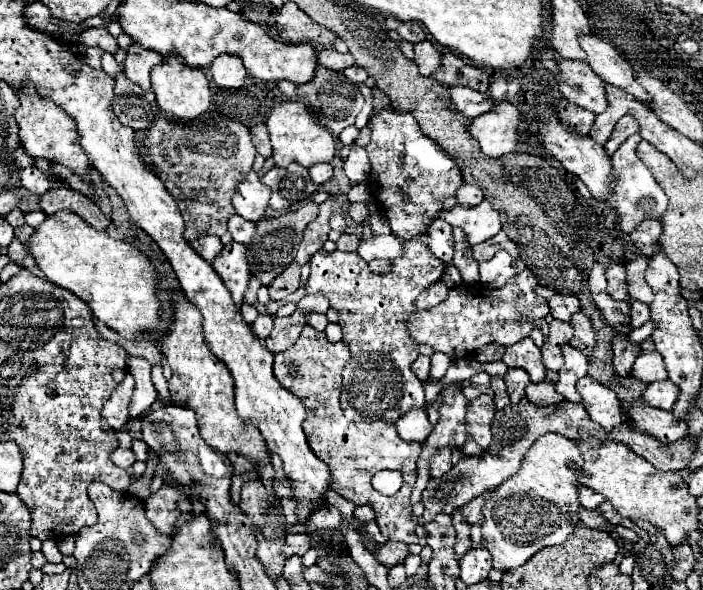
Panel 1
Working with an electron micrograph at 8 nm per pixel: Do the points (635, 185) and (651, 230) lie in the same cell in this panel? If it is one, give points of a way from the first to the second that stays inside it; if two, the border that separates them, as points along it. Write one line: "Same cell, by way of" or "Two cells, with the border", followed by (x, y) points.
Two cells, with the border (630, 233), (632, 232), (632, 229), (635, 229), (637, 226), (639, 226), (639, 224), (642, 224), (644, 221), (650, 219), (661, 219)

